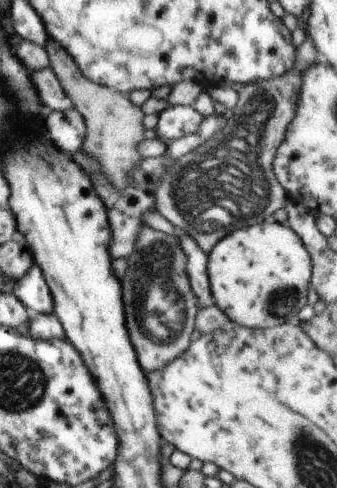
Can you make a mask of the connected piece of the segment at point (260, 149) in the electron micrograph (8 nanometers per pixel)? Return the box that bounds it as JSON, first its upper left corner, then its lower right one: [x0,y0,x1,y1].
[154,38,320,255]

